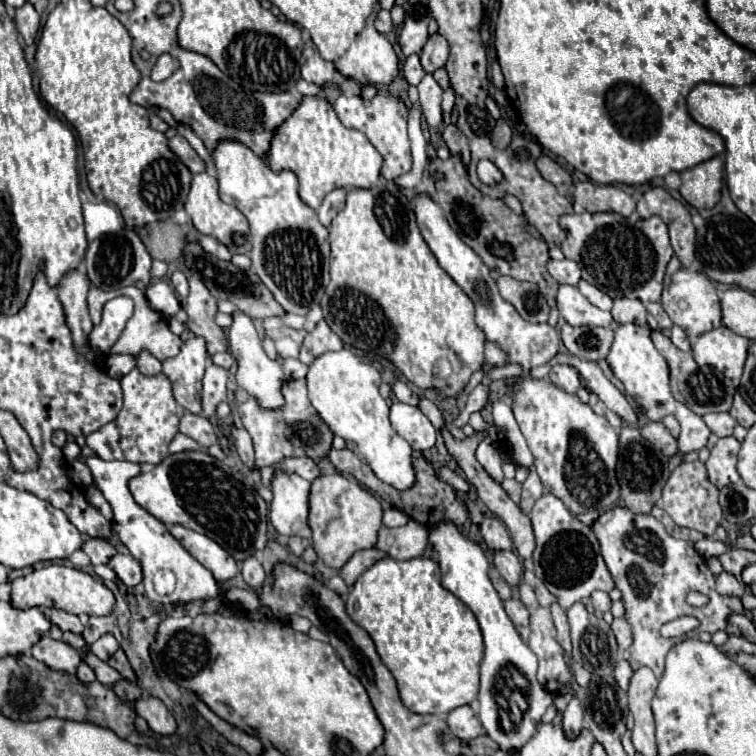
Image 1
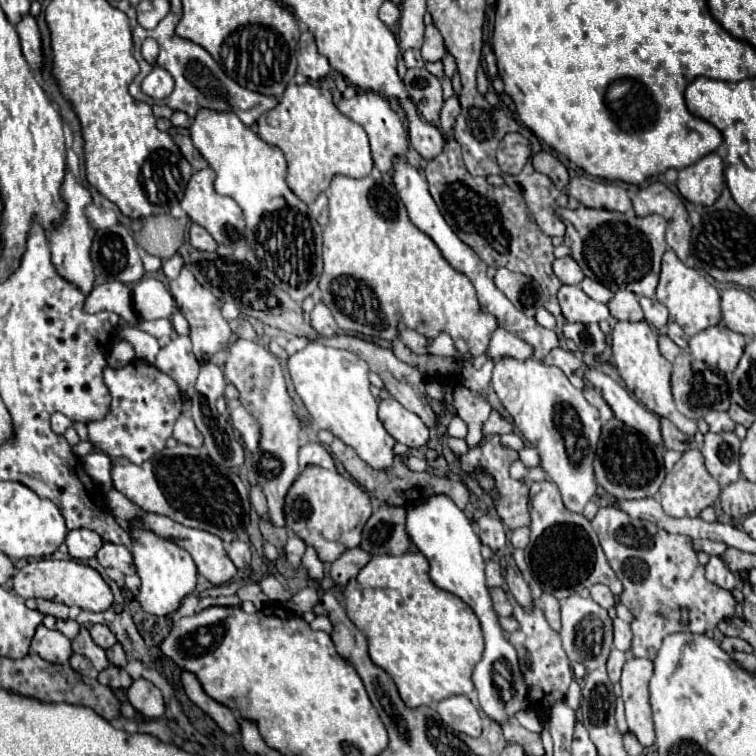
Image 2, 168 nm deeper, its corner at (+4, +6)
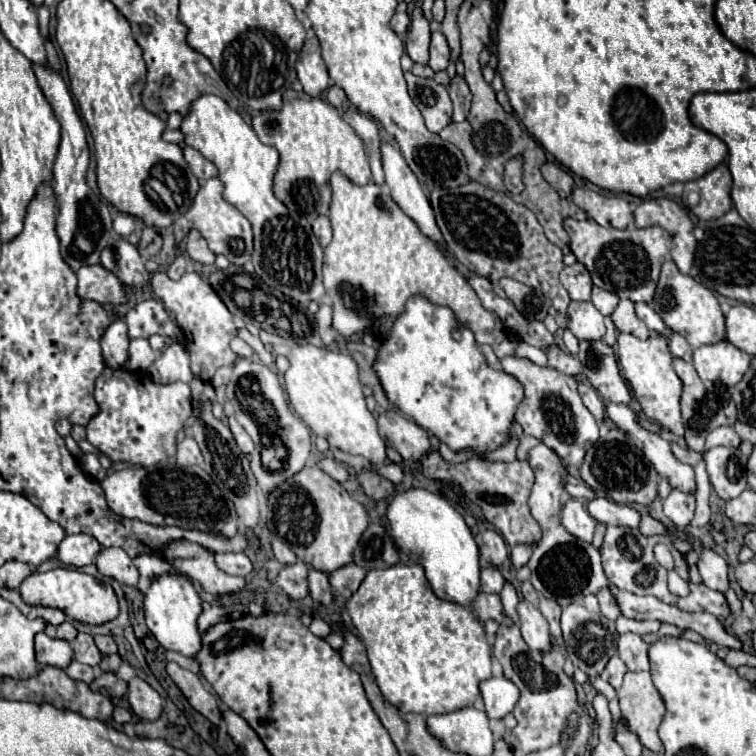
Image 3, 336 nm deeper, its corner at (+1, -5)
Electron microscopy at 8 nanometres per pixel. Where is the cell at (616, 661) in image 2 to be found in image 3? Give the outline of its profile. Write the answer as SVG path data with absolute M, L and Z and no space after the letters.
M614 655L614 657L608 661L608 667L602 671L602 677L604 677L604 679L606 679L614 689L620 689L626 671L628 671L628 669L626 669L624 661L622 661L620 657Z

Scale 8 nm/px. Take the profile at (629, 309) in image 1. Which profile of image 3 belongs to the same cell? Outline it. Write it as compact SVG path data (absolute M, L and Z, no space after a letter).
M622 299L616 307L616 311L612 313L612 321L618 327L618 331L622 333L630 333L638 339L648 339L648 327L644 325L644 321L640 321L634 313L634 303L630 299Z

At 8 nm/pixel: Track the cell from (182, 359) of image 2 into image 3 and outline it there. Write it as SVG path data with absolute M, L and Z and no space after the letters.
M180 343L168 345L168 349L148 367L148 373L156 383L190 383L194 379L194 373L190 371L190 355Z

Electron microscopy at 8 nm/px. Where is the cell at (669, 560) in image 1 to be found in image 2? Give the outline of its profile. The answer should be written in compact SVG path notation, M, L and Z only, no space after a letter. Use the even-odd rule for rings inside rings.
M615 506L599 508L591 524L613 572L625 586L625 592L619 596L619 600L635 616L635 622L631 624L633 656L653 660L667 634L683 630L705 634L707 630L715 630L719 620L733 616L737 604L735 598L729 590L705 580L705 568L697 562L697 554L689 536L669 534L653 522L635 520ZM679 608L689 610L687 624L681 622Z

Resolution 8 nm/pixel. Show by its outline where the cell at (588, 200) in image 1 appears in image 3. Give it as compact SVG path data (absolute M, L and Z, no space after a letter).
M576 187L572 191L572 201L602 227L626 229L628 223L634 219L630 203L622 197L604 197L592 189Z

